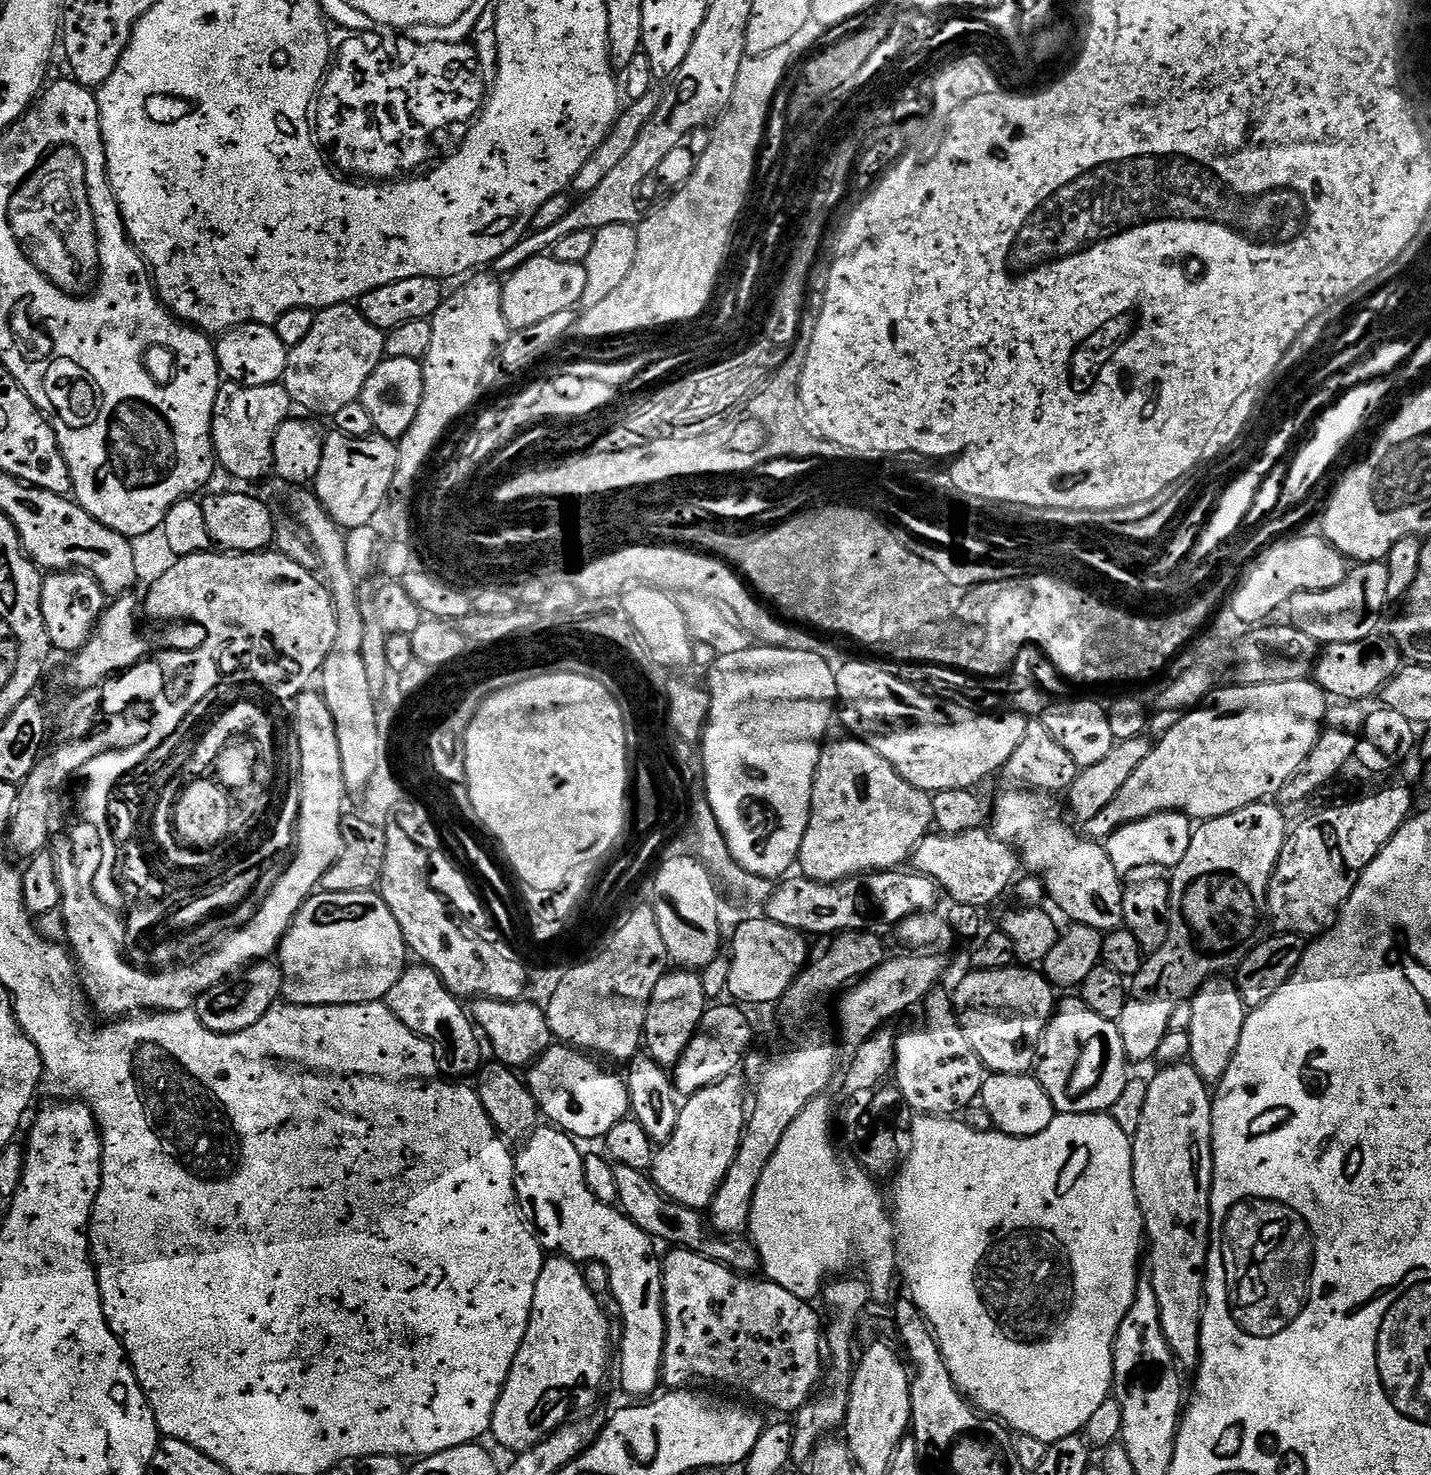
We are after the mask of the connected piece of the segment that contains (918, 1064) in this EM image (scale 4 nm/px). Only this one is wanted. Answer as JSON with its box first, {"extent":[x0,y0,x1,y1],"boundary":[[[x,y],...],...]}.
{"extent":[894,986,986,1117],"boundary":[[[937,986],[924,999],[922,1011],[928,1015],[928,1021],[921,1028],[912,1028],[909,1032],[900,1032],[896,1038],[896,1066],[894,1084],[899,1088],[902,1098],[913,1110],[922,1116],[959,1117],[972,1103],[980,1100],[980,1091],[984,1088],[986,1069],[978,1050],[970,1046],[966,1030],[962,1030],[956,1017],[956,1005],[953,997]]]}

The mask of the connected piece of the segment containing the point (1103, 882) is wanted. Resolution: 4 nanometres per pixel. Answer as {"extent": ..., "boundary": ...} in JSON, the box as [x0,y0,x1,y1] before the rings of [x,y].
{"extent":[990,790,1125,934],"boundary":[[[1004,790],[996,800],[996,809],[990,812],[990,831],[1002,842],[1016,849],[1023,867],[1029,873],[1039,874],[1046,881],[1046,892],[1066,915],[1069,921],[1096,928],[1102,934],[1115,932],[1125,927],[1124,923],[1124,884],[1121,873],[1116,871],[1114,862],[1110,862],[1108,849],[1103,843],[1092,838],[1071,832],[1060,821],[1060,808],[1051,795],[1027,790]]]}

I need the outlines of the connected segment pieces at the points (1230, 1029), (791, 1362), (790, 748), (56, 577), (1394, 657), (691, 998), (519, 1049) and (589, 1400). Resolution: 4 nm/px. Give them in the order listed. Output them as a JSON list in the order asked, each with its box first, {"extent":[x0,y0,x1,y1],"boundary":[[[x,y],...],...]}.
[{"extent":[1186,978,1249,1086],"boundary":[[[1232,978],[1207,980],[1190,1001],[1190,1024],[1186,1031],[1190,1036],[1190,1050],[1187,1059],[1209,1086],[1219,1085],[1221,1078],[1230,1070],[1230,1062],[1242,1042],[1242,1026],[1246,1022],[1249,1009],[1244,1006],[1242,994]]]},{"extent":[660,1247,826,1414],"boundary":[[[673,1247],[667,1257],[663,1257],[664,1266],[664,1321],[668,1324],[666,1338],[664,1339],[664,1357],[662,1358],[662,1370],[660,1379],[663,1387],[668,1390],[684,1390],[695,1380],[709,1380],[712,1384],[721,1384],[724,1388],[737,1388],[748,1396],[753,1396],[760,1404],[768,1408],[777,1408],[780,1412],[795,1414],[813,1399],[817,1391],[816,1383],[821,1383],[826,1372],[826,1360],[822,1355],[822,1316],[812,1309],[813,1305],[807,1300],[790,1294],[790,1290],[782,1290],[782,1286],[772,1283],[767,1278],[749,1278],[747,1275],[733,1272],[727,1264],[718,1260],[711,1260],[705,1256],[699,1256],[691,1252],[689,1248]]]},{"extent":[702,646,836,882],"boundary":[[[751,646],[734,654],[717,655],[712,664],[712,673],[708,676],[706,689],[710,696],[710,710],[707,727],[703,732],[702,757],[704,760],[704,777],[702,779],[703,795],[707,797],[709,806],[714,812],[718,826],[725,836],[729,852],[733,858],[750,874],[761,876],[773,882],[787,877],[797,863],[802,838],[806,834],[808,819],[812,813],[812,787],[816,777],[816,767],[820,761],[822,741],[828,732],[828,723],[834,720],[836,699],[836,674],[830,672],[825,657],[802,650],[786,650],[785,648],[769,648],[767,646]]]},{"extent":[42,570,106,654],"boundary":[[[73,570],[70,572],[53,572],[43,577],[42,618],[46,622],[46,634],[53,649],[58,653],[75,654],[92,640],[100,617],[104,615],[106,597],[102,586],[89,572]]]},{"extent":[1314,638,1402,702],"boundary":[[[1369,638],[1358,642],[1327,645],[1314,661],[1314,683],[1340,702],[1365,702],[1379,694],[1402,667],[1402,653],[1391,639]]]},{"extent":[643,970,710,1069],"boundary":[[[668,970],[664,977],[654,986],[654,994],[650,998],[650,1006],[644,1023],[643,1047],[647,1055],[654,1058],[662,1067],[675,1069],[684,1057],[686,1046],[696,1036],[704,1017],[705,1008],[710,1001],[702,990],[699,975],[692,970]]]},{"extent":[474,999,554,1070],"boundary":[[[477,999],[474,1020],[479,1031],[492,1043],[496,1051],[495,1059],[507,1064],[513,1070],[524,1070],[536,1063],[536,1059],[553,1043],[554,1037],[548,1025],[548,1014],[543,1007],[528,1004],[522,1000],[486,1000]]]},{"extent":[491,1255,608,1454],"boundary":[[[549,1255],[545,1259],[542,1266],[542,1274],[538,1274],[538,1286],[534,1290],[534,1306],[530,1314],[530,1322],[526,1330],[526,1338],[522,1342],[522,1346],[518,1350],[518,1354],[514,1358],[514,1366],[510,1370],[510,1374],[504,1383],[502,1394],[496,1403],[496,1409],[492,1415],[491,1435],[496,1435],[496,1440],[504,1448],[509,1448],[512,1454],[519,1454],[530,1450],[534,1446],[538,1446],[549,1434],[554,1430],[558,1430],[563,1424],[569,1423],[573,1419],[575,1412],[584,1412],[580,1414],[588,1414],[593,1411],[592,1407],[600,1400],[600,1391],[604,1388],[604,1379],[608,1376],[608,1316],[604,1313],[601,1301],[586,1286],[586,1278],[584,1277],[581,1265],[575,1260],[570,1260],[566,1256]]]}]

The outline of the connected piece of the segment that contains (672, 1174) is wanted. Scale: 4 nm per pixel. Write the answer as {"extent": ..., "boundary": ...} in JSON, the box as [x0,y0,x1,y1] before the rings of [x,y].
{"extent":[652,1074,745,1209],"boundary":[[[733,1074],[683,1101],[678,1126],[672,1137],[659,1145],[652,1163],[652,1181],[663,1196],[669,1196],[682,1206],[711,1209],[716,1191],[728,1177],[745,1131],[744,1080],[740,1074]]]}

